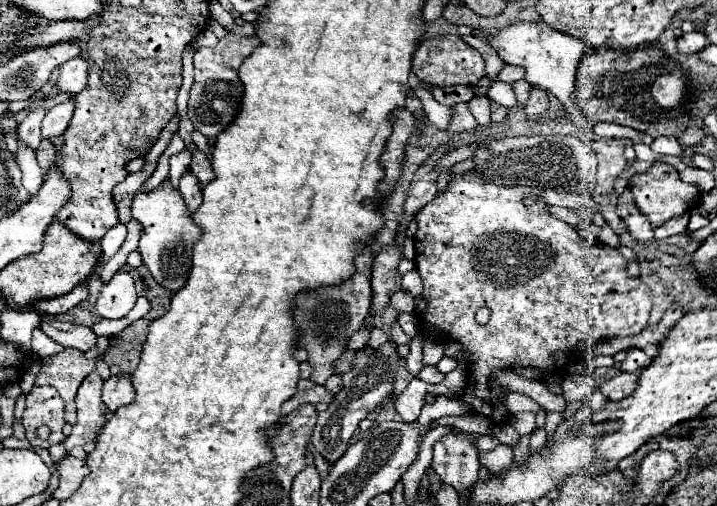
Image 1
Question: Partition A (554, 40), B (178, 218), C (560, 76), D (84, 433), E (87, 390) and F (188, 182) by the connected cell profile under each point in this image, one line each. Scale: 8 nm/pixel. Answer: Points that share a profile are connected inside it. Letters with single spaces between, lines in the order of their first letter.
A C
B
D E
F

